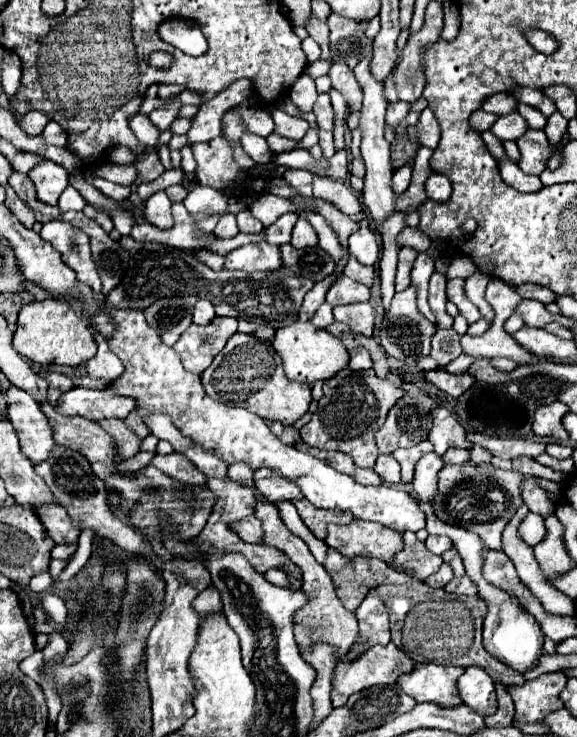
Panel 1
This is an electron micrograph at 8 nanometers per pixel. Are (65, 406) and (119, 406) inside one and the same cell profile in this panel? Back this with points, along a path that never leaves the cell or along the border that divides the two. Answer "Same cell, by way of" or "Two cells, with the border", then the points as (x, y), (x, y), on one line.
Same cell, by way of (92, 407)

